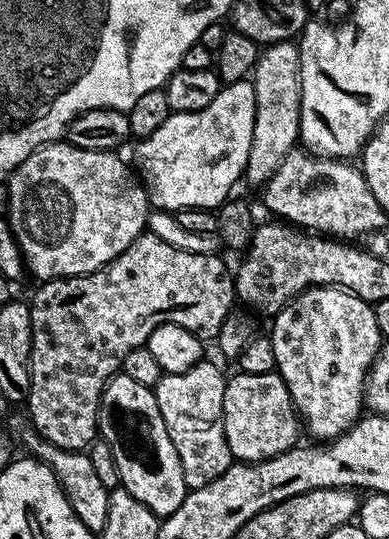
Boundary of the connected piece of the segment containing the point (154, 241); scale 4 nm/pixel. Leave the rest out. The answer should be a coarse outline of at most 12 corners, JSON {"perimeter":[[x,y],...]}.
{"perimeter":[[143,234],[39,283],[33,431],[100,436],[106,383],[156,326],[213,341],[236,304],[220,257]]}

